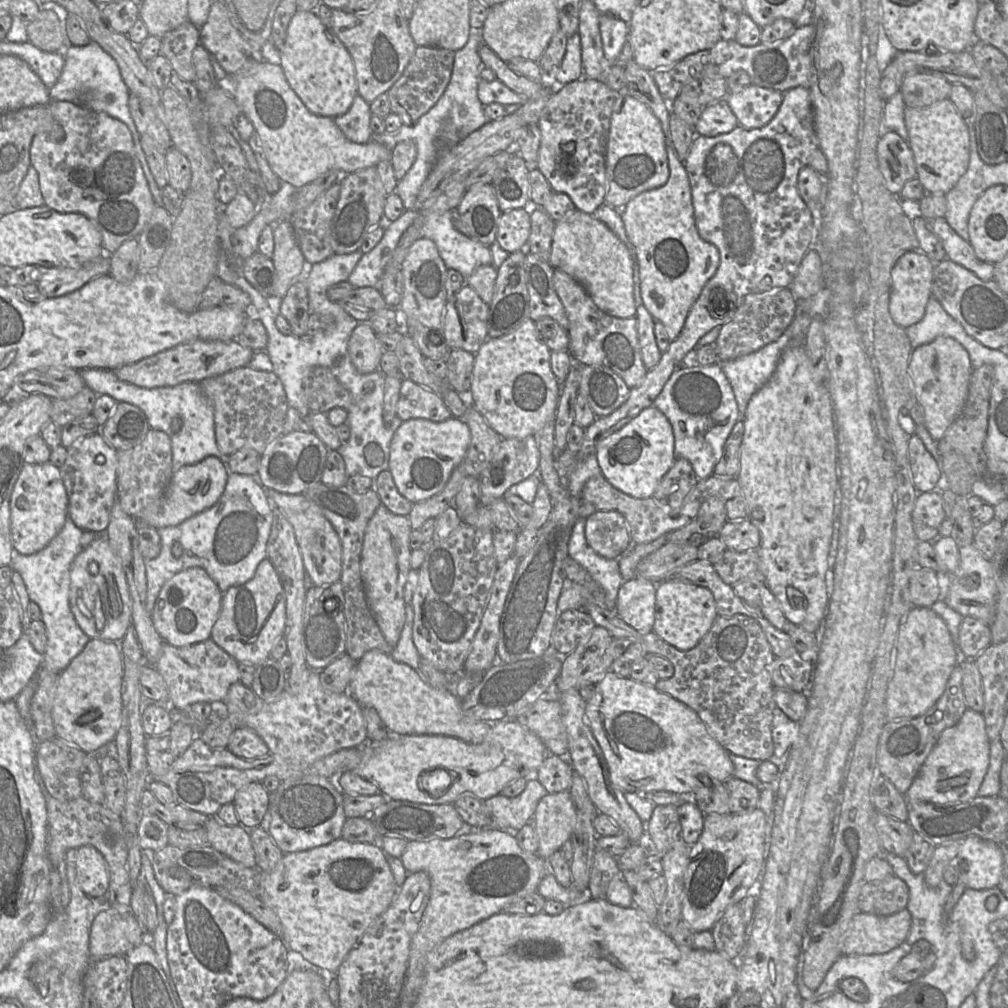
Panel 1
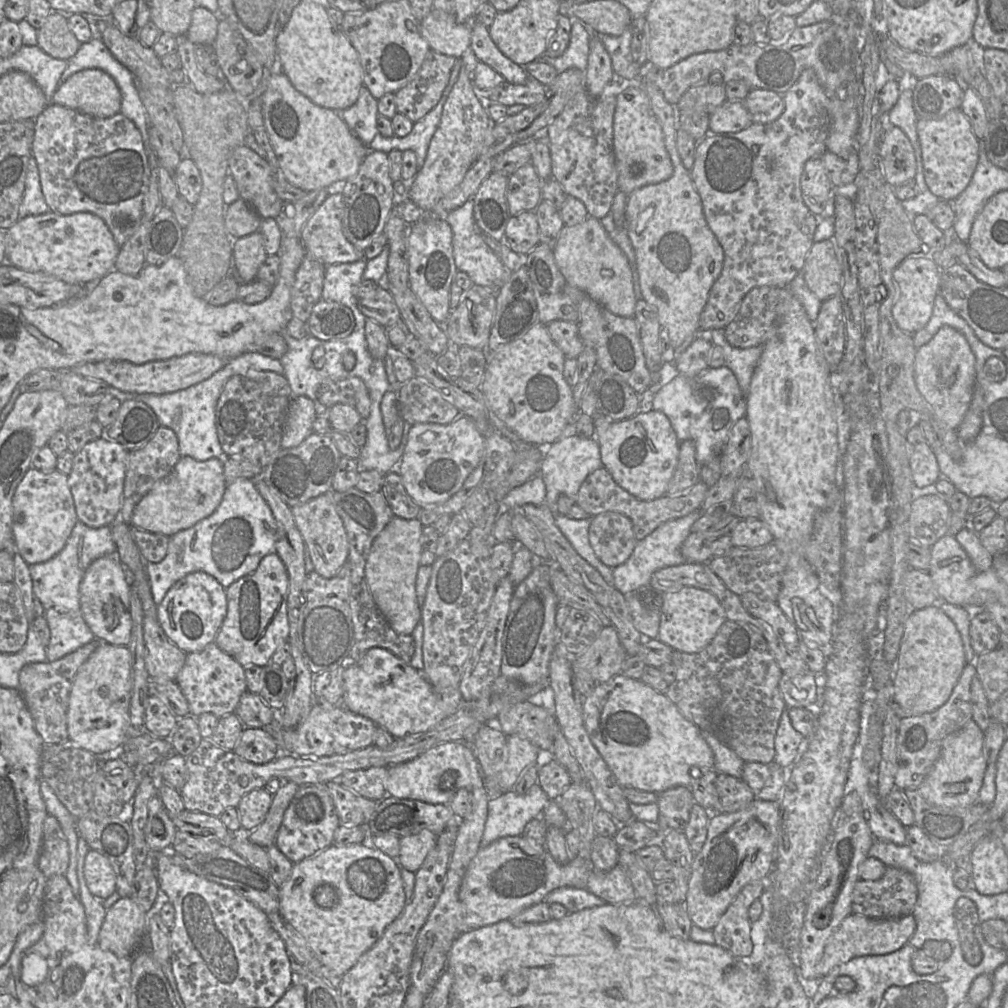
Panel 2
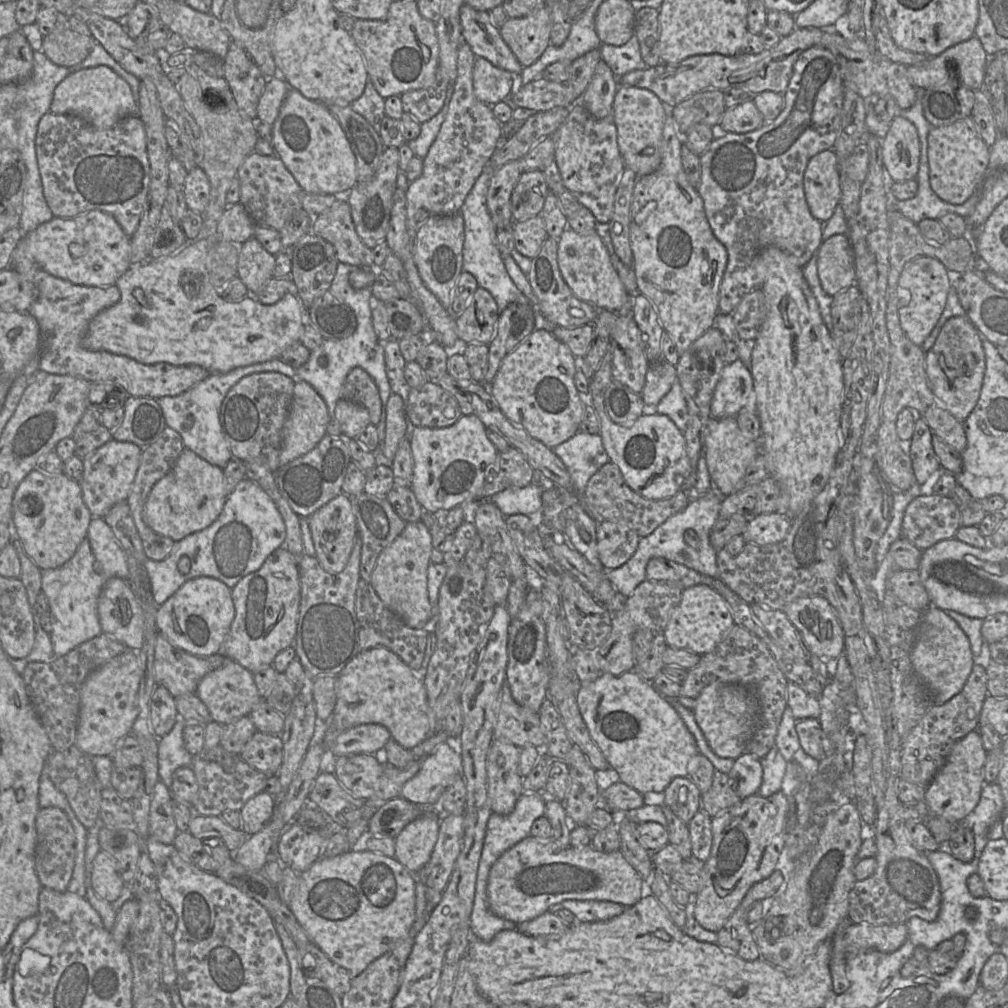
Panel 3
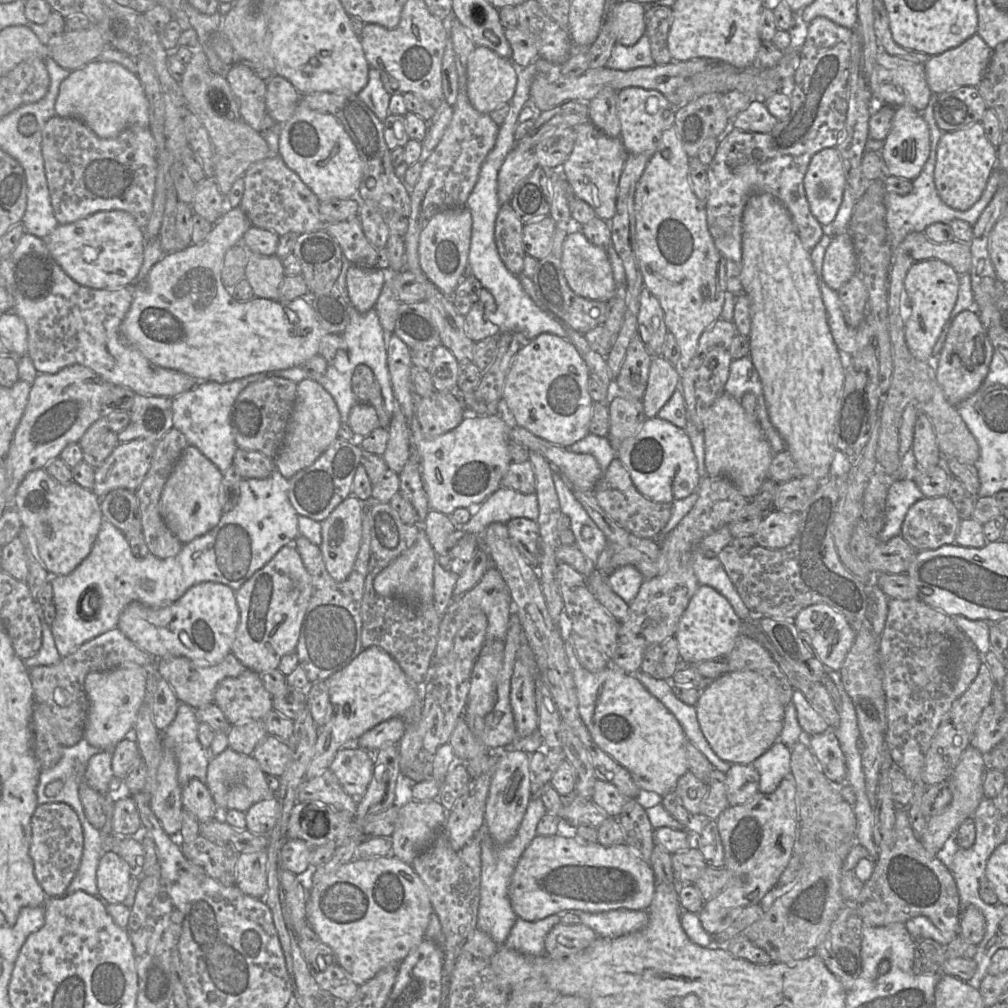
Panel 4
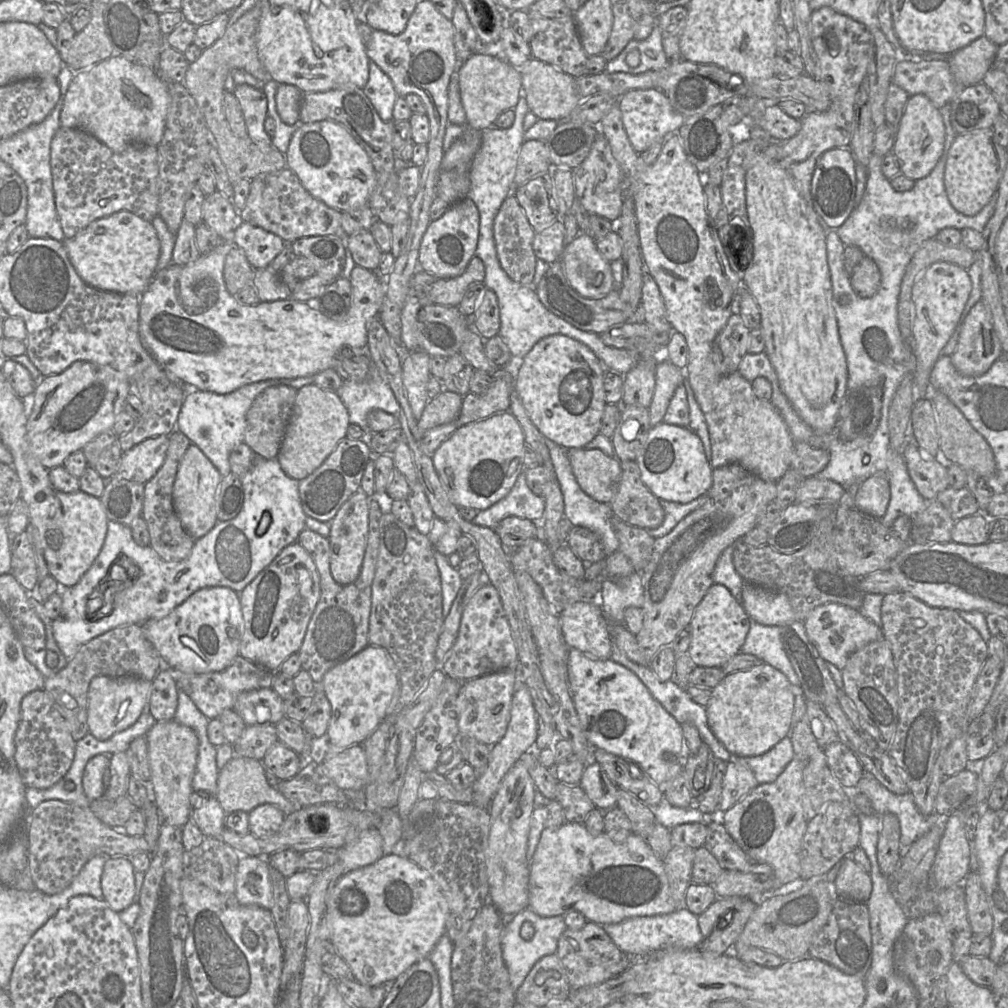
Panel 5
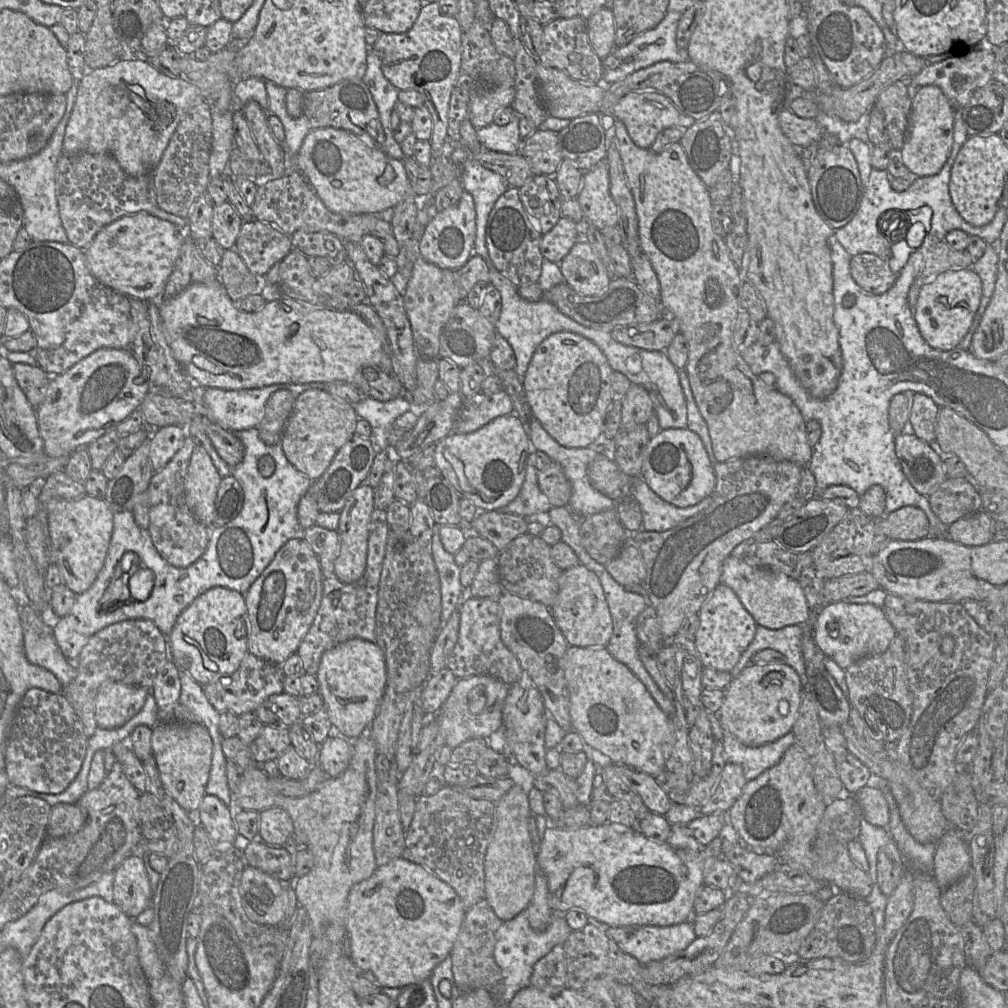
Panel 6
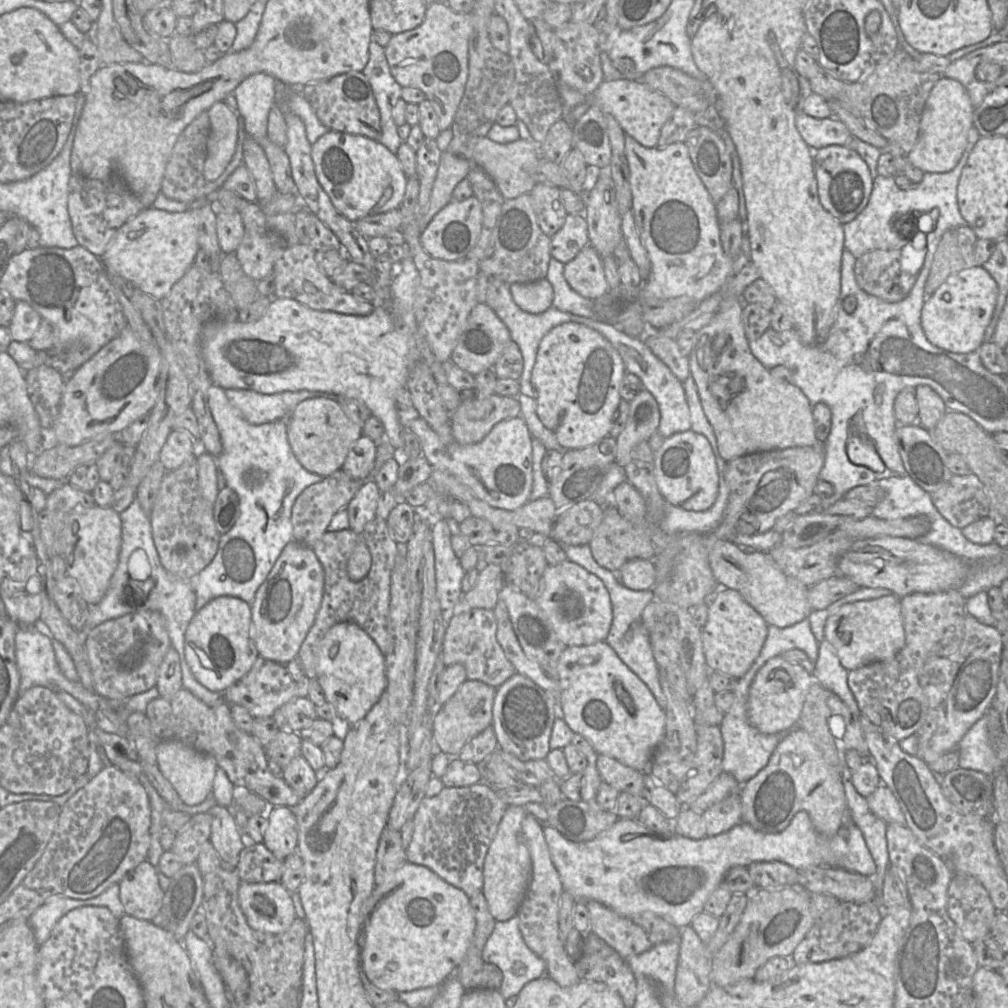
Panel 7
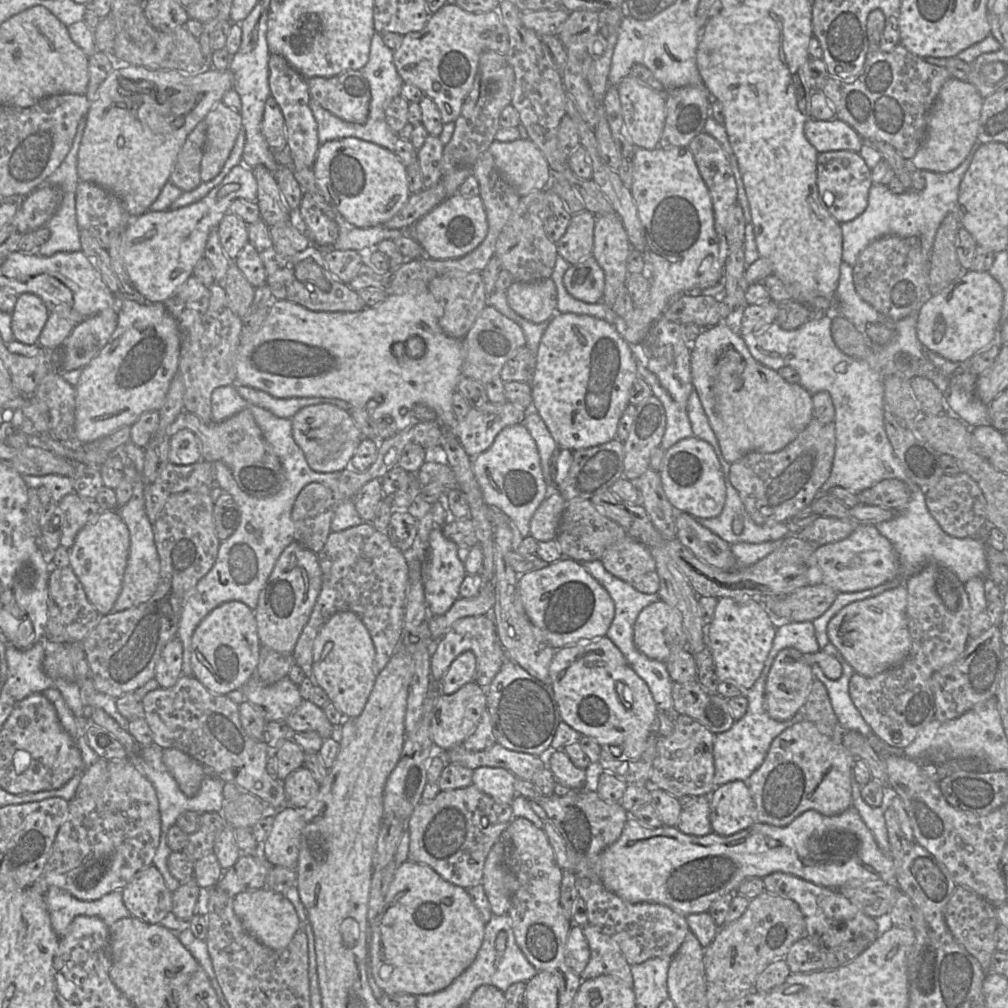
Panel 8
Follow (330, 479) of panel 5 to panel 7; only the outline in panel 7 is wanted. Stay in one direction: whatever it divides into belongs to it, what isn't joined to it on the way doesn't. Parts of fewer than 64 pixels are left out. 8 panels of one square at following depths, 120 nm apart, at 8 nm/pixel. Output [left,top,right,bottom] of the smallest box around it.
[341,434,377,479]

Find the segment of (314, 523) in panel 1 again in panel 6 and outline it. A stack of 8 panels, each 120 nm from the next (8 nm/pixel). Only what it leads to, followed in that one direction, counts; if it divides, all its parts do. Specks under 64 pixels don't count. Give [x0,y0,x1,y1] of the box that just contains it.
[334,483,374,584]

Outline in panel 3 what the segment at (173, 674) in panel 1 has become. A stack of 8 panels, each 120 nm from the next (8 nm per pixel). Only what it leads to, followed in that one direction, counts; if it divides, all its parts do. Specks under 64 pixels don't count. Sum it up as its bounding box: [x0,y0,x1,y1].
[195,657,264,725]

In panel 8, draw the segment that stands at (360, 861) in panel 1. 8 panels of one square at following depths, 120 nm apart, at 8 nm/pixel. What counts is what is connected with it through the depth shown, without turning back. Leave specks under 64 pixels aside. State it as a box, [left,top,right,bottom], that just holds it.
[368,861,485,994]

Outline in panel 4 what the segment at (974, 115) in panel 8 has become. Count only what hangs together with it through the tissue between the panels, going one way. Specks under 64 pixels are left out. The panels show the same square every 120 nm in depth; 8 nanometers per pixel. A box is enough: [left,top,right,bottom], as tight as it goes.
[880,105,930,180]

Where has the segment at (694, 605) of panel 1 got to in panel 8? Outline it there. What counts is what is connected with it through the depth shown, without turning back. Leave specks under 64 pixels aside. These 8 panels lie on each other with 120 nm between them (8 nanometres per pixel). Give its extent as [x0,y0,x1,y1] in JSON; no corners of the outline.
[706,597,776,690]

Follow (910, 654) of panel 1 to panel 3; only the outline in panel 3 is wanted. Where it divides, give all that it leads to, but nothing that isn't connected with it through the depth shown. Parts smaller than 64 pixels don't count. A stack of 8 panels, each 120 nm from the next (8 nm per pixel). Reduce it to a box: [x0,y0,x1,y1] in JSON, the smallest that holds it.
[910,605,975,704]

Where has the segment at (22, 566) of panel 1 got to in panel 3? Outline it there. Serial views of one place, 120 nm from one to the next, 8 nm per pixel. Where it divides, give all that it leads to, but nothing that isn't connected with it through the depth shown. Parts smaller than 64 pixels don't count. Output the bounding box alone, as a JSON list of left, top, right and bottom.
[42,518,129,657]

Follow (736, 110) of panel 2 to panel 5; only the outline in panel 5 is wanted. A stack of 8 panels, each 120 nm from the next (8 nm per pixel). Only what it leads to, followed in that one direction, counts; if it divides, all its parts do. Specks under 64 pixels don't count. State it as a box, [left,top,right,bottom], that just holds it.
[757,102,801,140]

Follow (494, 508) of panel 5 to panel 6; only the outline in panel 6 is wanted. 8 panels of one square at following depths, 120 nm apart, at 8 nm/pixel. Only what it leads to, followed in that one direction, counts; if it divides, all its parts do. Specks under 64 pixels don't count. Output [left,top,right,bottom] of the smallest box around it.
[500,458,551,518]

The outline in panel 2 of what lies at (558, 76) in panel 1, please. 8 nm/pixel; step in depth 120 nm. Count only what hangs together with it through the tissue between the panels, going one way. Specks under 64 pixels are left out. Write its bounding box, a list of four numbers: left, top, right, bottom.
[537,20,591,74]

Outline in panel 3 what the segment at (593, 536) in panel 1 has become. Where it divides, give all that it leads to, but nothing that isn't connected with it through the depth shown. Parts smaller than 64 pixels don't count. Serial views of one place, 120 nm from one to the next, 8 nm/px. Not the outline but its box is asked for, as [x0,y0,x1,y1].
[597,520,639,572]

